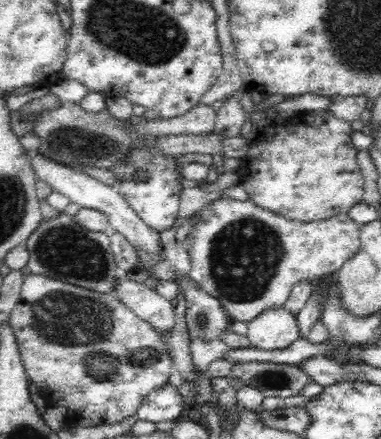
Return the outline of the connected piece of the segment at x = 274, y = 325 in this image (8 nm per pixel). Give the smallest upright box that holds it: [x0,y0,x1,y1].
[247,304,299,350]

